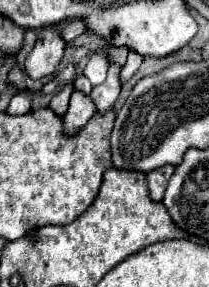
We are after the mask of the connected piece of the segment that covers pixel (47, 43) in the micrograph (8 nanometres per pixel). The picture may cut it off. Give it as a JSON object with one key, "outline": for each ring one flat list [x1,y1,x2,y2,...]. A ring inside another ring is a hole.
{"outline":[[57,26,43,28,41,36,25,60,25,72,31,80,43,80,57,72,57,66,63,58,65,42,57,34]]}

